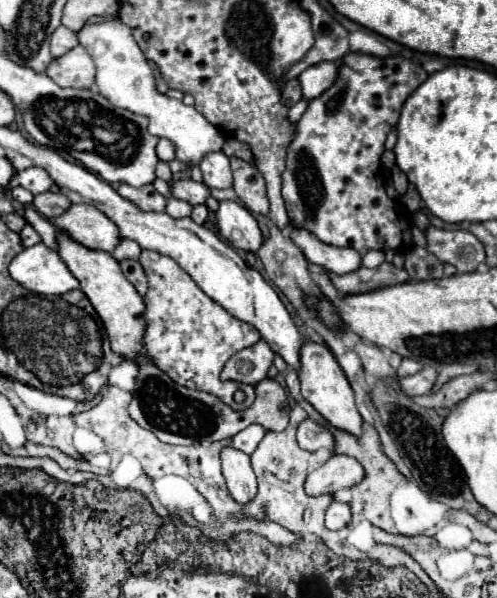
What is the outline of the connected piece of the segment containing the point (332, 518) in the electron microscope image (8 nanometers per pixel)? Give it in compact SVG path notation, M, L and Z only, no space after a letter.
M333 501L329 505L329 509L327 509L327 515L325 515L325 527L331 529L331 531L339 531L349 521L351 521L351 509L349 509L349 505Z

